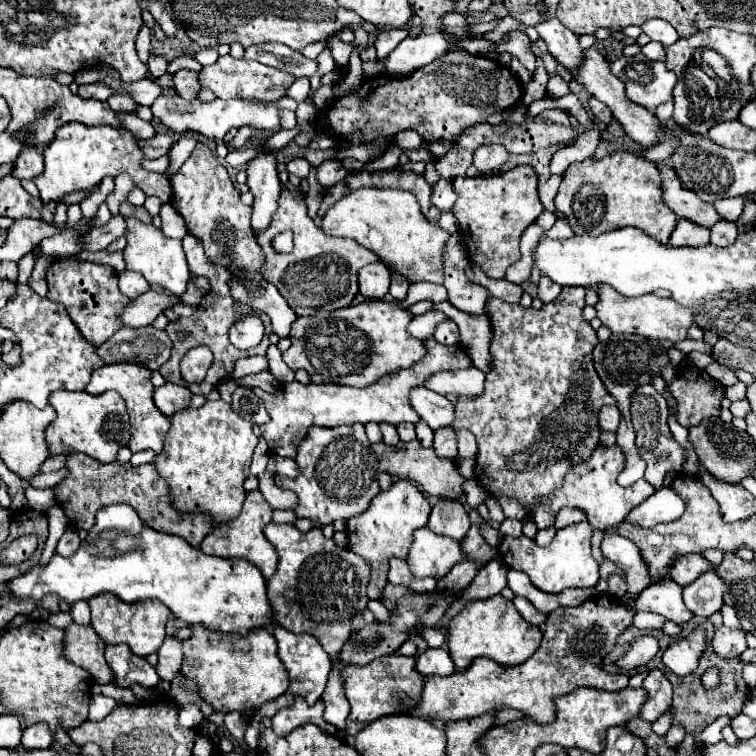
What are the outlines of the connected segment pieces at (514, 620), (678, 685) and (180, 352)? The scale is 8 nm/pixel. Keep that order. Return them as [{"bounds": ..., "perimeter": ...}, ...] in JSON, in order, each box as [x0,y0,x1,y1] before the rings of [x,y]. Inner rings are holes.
[{"bounds":[448,595,542,671],"perimeter":[[[494,595],[484,601],[468,603],[458,615],[448,623],[448,653],[456,665],[456,671],[466,671],[476,657],[488,657],[500,665],[520,665],[524,663],[540,645],[542,631],[522,619],[512,601],[502,595]]]},{"bounds":[626,629,748,735],"perimeter":[[[658,629],[658,633],[650,633],[650,635],[654,635],[658,641],[660,641],[660,651],[658,651],[658,655],[646,665],[646,667],[638,667],[638,669],[632,669],[632,671],[626,671],[626,675],[628,677],[632,677],[632,675],[636,675],[636,671],[652,671],[652,669],[660,669],[660,671],[664,671],[664,675],[668,677],[668,681],[672,683],[672,687],[674,687],[674,703],[672,703],[672,725],[682,725],[684,729],[686,729],[686,735],[700,735],[712,721],[716,721],[718,717],[722,717],[722,715],[738,715],[740,711],[742,711],[742,707],[746,705],[746,701],[748,701],[748,685],[746,685],[746,681],[744,681],[744,677],[742,677],[742,669],[746,667],[746,663],[740,659],[740,657],[732,657],[732,659],[724,659],[724,657],[716,657],[716,651],[708,645],[706,647],[706,651],[702,653],[702,657],[700,657],[700,665],[698,665],[698,669],[692,673],[692,675],[686,675],[686,677],[676,677],[670,669],[666,669],[664,665],[662,665],[662,653],[666,651],[666,647],[670,645],[670,637],[668,635],[664,635],[660,629]],[[712,665],[718,665],[722,671],[724,671],[724,681],[720,683],[720,687],[716,687],[716,689],[712,689],[712,691],[706,691],[706,689],[702,689],[702,683],[700,683],[700,677],[702,677],[702,673],[708,669],[708,667],[712,667]]]},{"bounds":[158,233,272,395],"perimeter":[[[188,233],[188,235],[184,237],[184,251],[186,251],[186,259],[188,259],[188,265],[190,265],[192,275],[204,275],[204,277],[210,281],[210,287],[212,287],[212,289],[210,289],[210,293],[204,295],[204,299],[202,299],[200,305],[196,307],[196,311],[194,311],[190,323],[170,323],[170,325],[166,327],[166,333],[170,335],[174,347],[172,347],[172,355],[170,355],[170,359],[168,359],[158,371],[162,373],[162,377],[164,377],[168,383],[186,385],[192,393],[206,395],[206,393],[210,393],[210,391],[212,391],[222,379],[226,379],[226,377],[230,379],[230,377],[232,377],[234,363],[236,363],[240,357],[244,357],[244,355],[266,355],[266,349],[268,349],[268,345],[270,345],[268,337],[270,337],[272,329],[270,329],[270,319],[268,319],[266,315],[260,315],[262,321],[264,321],[264,329],[266,329],[266,333],[264,333],[260,345],[258,345],[256,349],[248,349],[248,351],[240,351],[240,349],[236,349],[236,347],[230,343],[230,339],[228,339],[228,331],[230,331],[230,327],[232,327],[238,319],[242,319],[244,315],[248,315],[252,309],[250,309],[250,307],[244,307],[244,305],[238,307],[238,309],[234,307],[234,301],[232,301],[232,297],[230,297],[230,289],[228,289],[228,285],[226,285],[226,283],[228,283],[228,271],[224,271],[222,267],[212,265],[212,263],[206,259],[200,239],[196,239],[194,235]],[[178,329],[190,331],[190,337],[184,339],[184,341],[180,341],[180,339],[176,337],[176,331],[178,331]],[[200,345],[208,347],[208,349],[214,353],[214,361],[212,361],[212,365],[210,365],[210,369],[208,369],[204,381],[198,383],[198,385],[192,385],[192,383],[186,383],[186,381],[182,379],[178,367],[180,367],[182,357],[184,357],[192,347],[200,347]]]}]

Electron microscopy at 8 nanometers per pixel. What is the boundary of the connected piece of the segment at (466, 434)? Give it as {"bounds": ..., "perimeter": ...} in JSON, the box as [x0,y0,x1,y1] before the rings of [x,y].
{"bounds":[456,429,478,459],"perimeter":[[[458,429],[456,439],[458,439],[458,455],[474,459],[478,453],[478,443],[476,443],[474,435],[468,429]]]}

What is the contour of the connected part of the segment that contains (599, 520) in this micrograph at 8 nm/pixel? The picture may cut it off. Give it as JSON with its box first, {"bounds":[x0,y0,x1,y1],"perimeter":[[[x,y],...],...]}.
{"bounds":[534,445,654,531],"perimeter":[[[618,445],[612,447],[596,447],[596,451],[592,453],[592,461],[588,463],[580,463],[580,467],[572,467],[572,475],[568,475],[568,483],[564,485],[564,489],[556,491],[556,495],[548,495],[548,499],[544,499],[544,503],[540,503],[540,511],[536,511],[534,515],[534,523],[538,529],[548,529],[550,527],[550,511],[558,513],[562,507],[572,507],[572,509],[580,509],[586,513],[588,523],[596,529],[608,531],[614,529],[618,523],[622,523],[626,519],[626,515],[638,507],[644,499],[648,499],[654,493],[654,487],[646,481],[640,479],[636,481],[632,487],[620,487],[616,483],[618,475],[624,469],[624,451]]]}

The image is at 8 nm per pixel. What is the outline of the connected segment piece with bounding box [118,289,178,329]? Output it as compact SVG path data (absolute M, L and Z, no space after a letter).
M148 291L144 295L140 295L138 299L130 301L122 313L118 315L118 323L122 329L138 329L138 327L146 327L150 325L166 307L178 303L178 297L168 293L168 291Z

